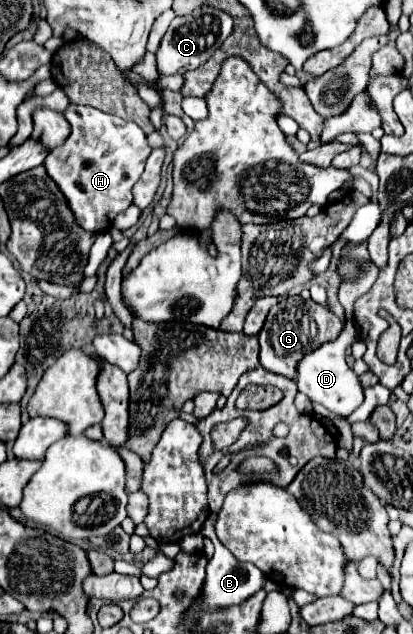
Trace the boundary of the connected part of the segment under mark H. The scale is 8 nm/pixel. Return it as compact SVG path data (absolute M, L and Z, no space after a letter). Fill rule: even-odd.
M69 105L65 117L71 125L71 135L63 145L49 151L45 169L59 189L63 189L79 225L87 231L103 233L113 225L115 215L133 203L131 189L139 181L151 149L139 125L117 115L95 107Z

